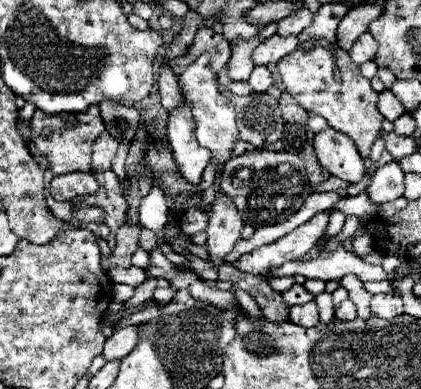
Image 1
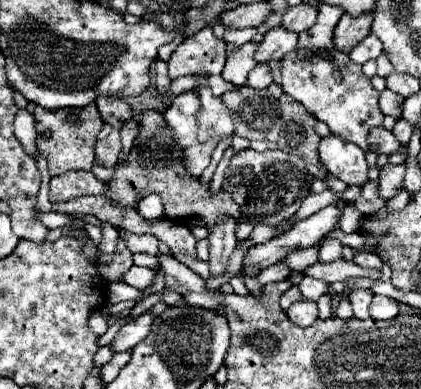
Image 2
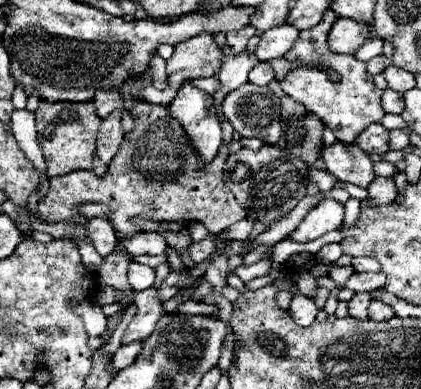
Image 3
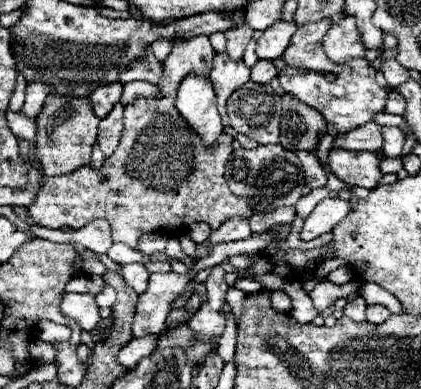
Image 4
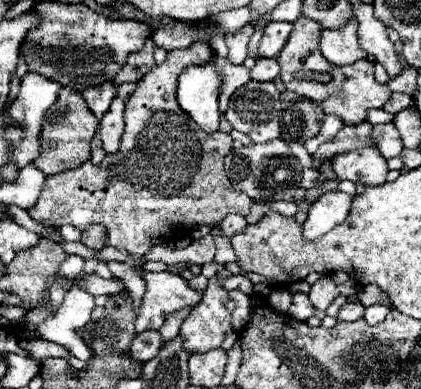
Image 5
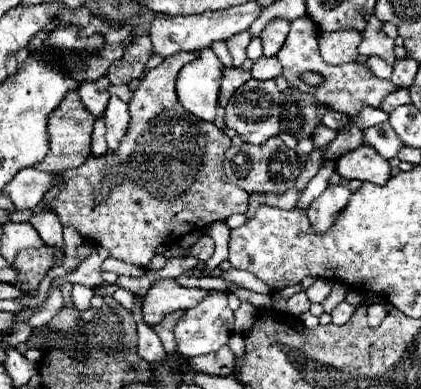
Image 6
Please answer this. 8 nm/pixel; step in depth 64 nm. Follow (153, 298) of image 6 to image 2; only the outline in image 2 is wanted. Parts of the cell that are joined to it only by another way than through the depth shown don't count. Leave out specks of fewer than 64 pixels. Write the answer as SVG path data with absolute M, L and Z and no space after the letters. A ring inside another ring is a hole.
M112 282L108 284L108 300L110 302L122 302L122 300L142 300L144 294L124 282ZM146 310L144 314L140 314L136 320L128 322L126 326L120 328L120 332L116 334L114 342L112 342L112 348L114 352L122 352L122 350L130 350L134 348L140 340L144 340L150 332L150 326L154 322L154 312L152 310Z

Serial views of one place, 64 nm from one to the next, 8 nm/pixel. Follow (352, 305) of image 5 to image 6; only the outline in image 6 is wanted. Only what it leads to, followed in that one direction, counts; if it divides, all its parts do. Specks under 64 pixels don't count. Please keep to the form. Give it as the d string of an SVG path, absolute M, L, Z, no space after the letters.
M340 302L334 310L332 310L332 322L334 324L346 324L350 320L350 316L354 314L354 306L350 306L348 302Z

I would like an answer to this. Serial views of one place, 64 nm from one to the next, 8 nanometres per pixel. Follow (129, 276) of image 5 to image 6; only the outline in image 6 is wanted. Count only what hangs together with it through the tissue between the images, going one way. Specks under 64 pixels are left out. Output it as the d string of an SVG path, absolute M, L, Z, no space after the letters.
M134 308L134 320L136 320L136 324L138 324L138 334L140 334L140 340L138 340L138 352L140 352L140 356L144 358L144 360L148 360L148 362L152 362L152 364L156 364L156 362L160 362L164 356L166 356L166 352L164 352L164 348L162 348L162 342L160 342L160 338L154 334L154 330L142 320L142 312L140 312L142 308Z

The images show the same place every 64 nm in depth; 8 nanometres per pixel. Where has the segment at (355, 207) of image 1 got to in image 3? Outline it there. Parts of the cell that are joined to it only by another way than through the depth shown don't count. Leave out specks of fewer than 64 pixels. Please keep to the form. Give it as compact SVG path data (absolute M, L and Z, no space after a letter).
M376 178L374 184L368 188L370 196L368 200L372 200L374 204L388 204L394 200L396 196L396 184L394 178Z

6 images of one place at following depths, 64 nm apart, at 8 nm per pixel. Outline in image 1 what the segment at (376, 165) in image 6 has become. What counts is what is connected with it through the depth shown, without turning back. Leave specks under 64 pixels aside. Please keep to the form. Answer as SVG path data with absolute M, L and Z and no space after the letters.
M326 128L324 132L314 136L314 150L320 164L332 176L350 184L356 184L364 178L366 166L356 144L334 128Z

